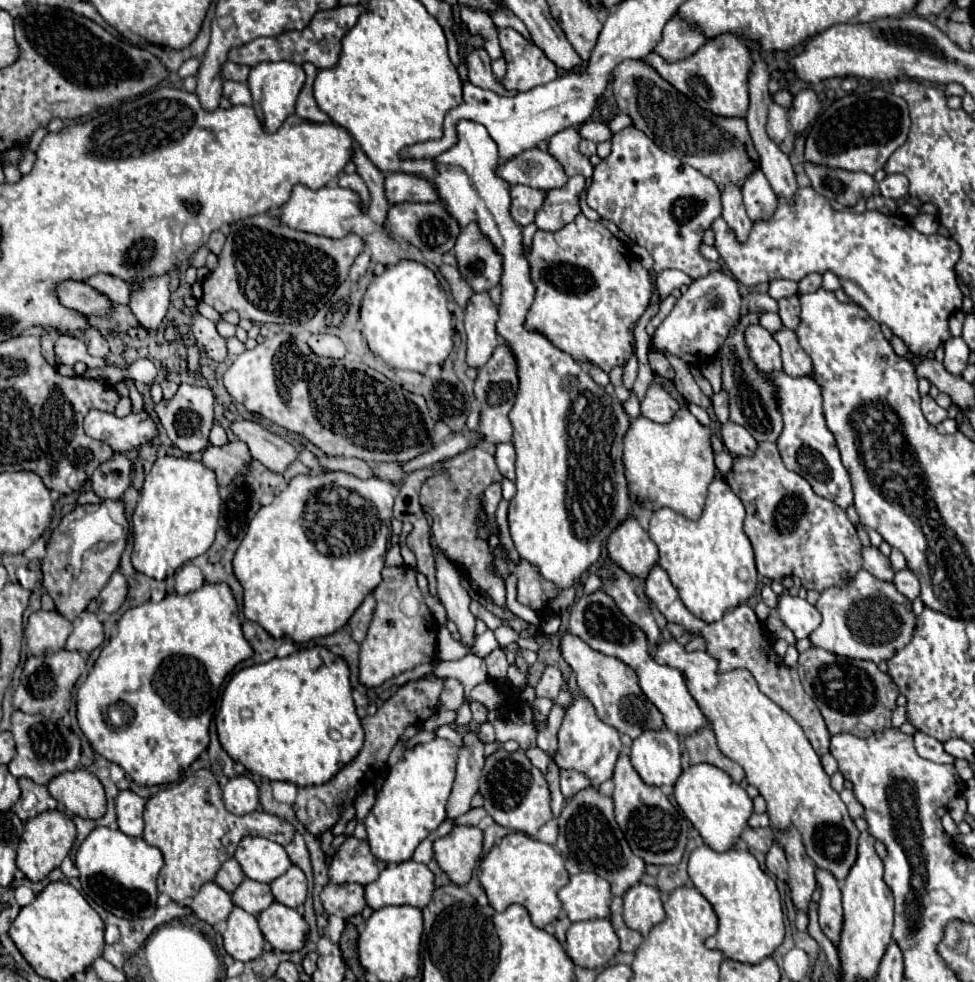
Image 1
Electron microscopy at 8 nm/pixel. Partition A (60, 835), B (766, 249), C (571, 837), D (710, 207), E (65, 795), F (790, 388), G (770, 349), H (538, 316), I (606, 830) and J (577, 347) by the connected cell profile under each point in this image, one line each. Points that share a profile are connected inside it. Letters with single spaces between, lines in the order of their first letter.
A
B
C I
D
E
F
G
H J

